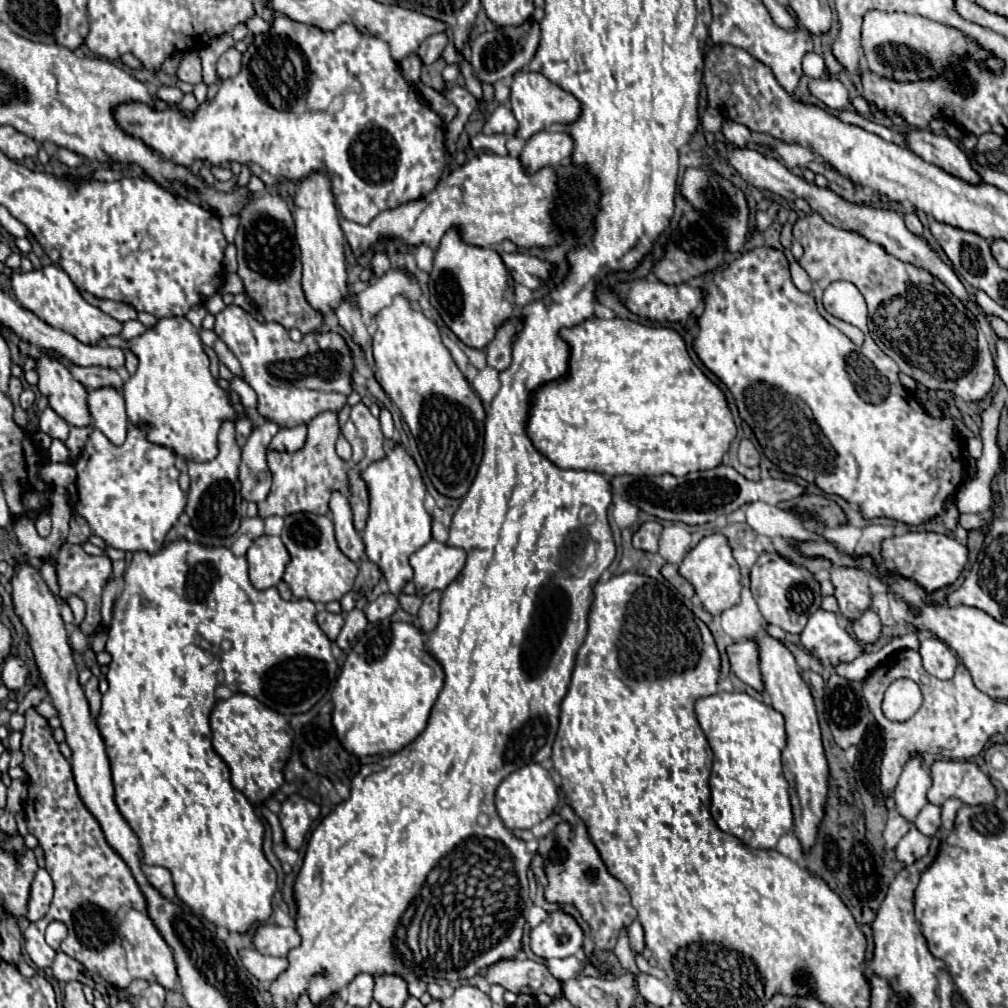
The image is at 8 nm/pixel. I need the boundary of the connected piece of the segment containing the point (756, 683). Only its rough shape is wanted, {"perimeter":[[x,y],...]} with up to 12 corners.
{"perimeter":[[755,641],[727,647],[731,671],[763,693]]}

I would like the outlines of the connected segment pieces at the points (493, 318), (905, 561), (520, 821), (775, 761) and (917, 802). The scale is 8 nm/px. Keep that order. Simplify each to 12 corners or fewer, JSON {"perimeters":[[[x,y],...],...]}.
{"perimeters":[[[443,235],[429,301],[483,349],[517,313],[495,249]],[[905,533],[881,545],[887,571],[927,593],[957,581],[969,551],[951,535]],[[539,763],[503,779],[495,807],[505,827],[531,829],[557,807]],[[701,697],[709,810],[749,847],[793,827],[783,715]],[[909,759],[895,787],[895,807],[909,823],[927,805],[929,771]]]}

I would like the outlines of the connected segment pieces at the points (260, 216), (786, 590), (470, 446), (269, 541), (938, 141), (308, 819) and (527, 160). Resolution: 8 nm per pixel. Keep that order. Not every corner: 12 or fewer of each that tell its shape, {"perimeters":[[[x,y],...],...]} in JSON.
{"perimeters":[[[253,195],[235,235],[239,277],[267,321],[323,323],[301,289],[287,203]],[[777,553],[751,569],[767,623],[801,633],[821,607],[819,581]],[[397,295],[375,377],[435,489],[461,497],[485,409],[437,325]],[[261,535],[247,551],[253,587],[283,579],[289,551]],[[909,131],[909,149],[967,183],[983,183],[947,135]],[[301,795],[281,803],[285,843],[299,849],[319,805]],[[539,131],[521,151],[527,173],[573,153],[567,131]]]}

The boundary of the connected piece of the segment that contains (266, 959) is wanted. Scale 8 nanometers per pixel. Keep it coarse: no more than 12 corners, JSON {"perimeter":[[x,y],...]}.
{"perimeter":[[239,949],[245,969],[259,981],[273,981],[287,969],[285,957]]}

